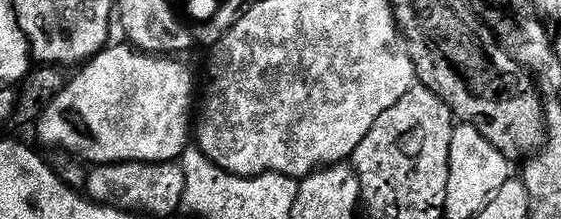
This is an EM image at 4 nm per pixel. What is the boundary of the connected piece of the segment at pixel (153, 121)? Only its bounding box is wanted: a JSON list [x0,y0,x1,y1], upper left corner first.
[41,45,195,167]

